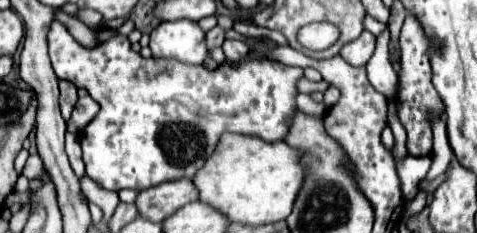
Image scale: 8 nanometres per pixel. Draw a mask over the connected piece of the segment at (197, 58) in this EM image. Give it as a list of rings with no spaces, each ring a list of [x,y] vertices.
[[[190,20],[160,22],[150,32],[150,48],[152,56],[178,58],[188,64],[202,64],[210,56],[202,28]]]

